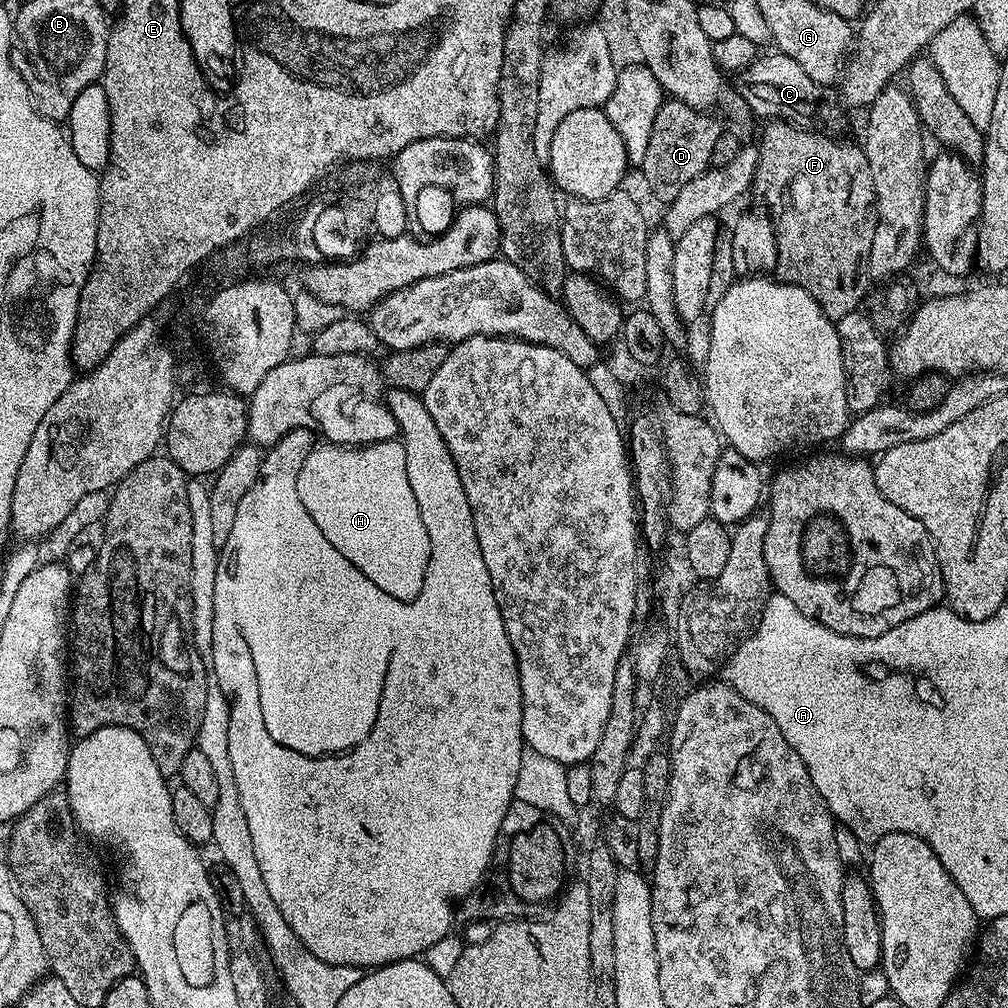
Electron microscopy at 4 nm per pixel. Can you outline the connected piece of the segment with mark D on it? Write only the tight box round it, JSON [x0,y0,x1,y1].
[642,98,721,202]

